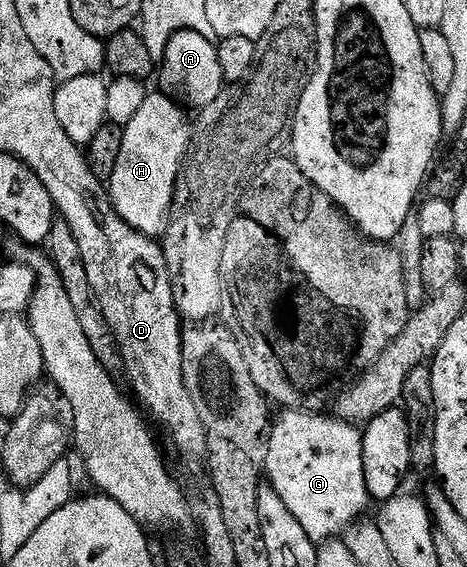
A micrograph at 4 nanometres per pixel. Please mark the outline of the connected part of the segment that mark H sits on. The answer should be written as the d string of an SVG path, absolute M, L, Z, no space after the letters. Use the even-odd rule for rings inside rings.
M153 91L146 96L135 119L124 126L122 149L115 173L107 182L107 192L119 216L144 237L164 238L169 225L169 210L173 207L177 179L193 143L193 125L187 114L172 98Z

